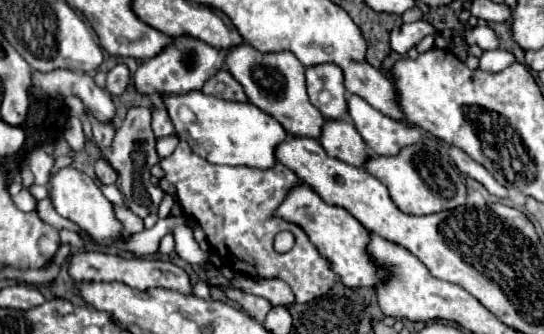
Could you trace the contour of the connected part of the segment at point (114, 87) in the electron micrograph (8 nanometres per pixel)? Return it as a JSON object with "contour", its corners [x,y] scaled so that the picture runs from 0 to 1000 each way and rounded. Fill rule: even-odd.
{"contour":[[[217,189],[210,207],[199,213],[195,260],[199,260],[199,272],[202,272],[206,284],[221,284],[221,278],[232,266],[235,243],[239,243],[239,213],[235,213],[235,201],[232,201],[228,189]]]}

